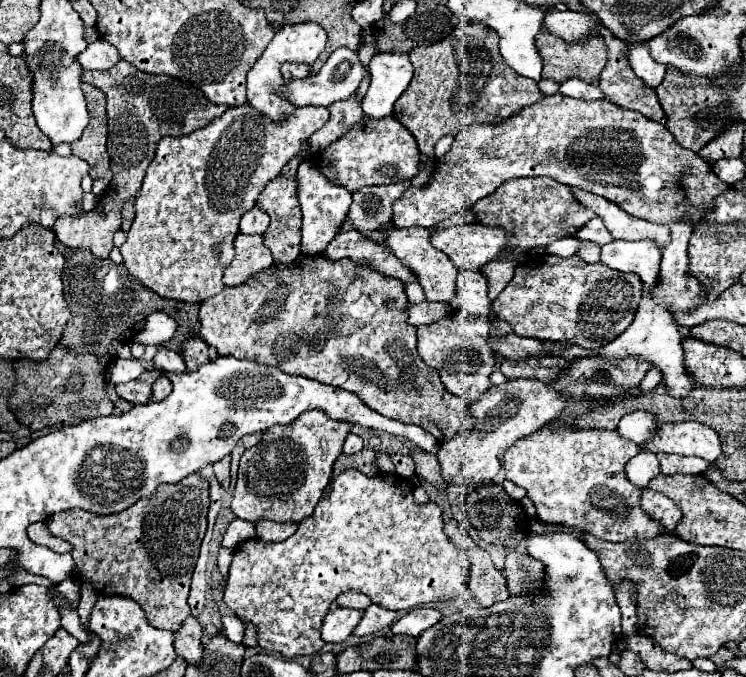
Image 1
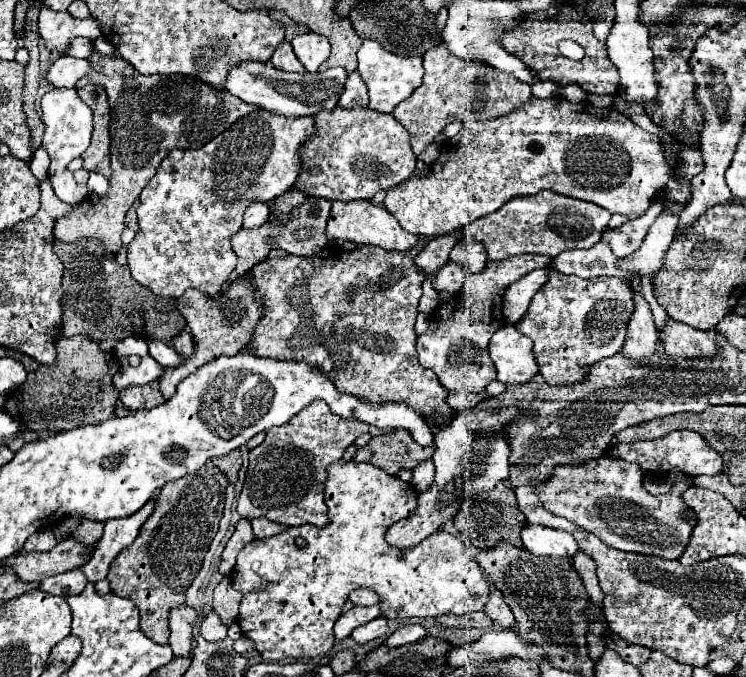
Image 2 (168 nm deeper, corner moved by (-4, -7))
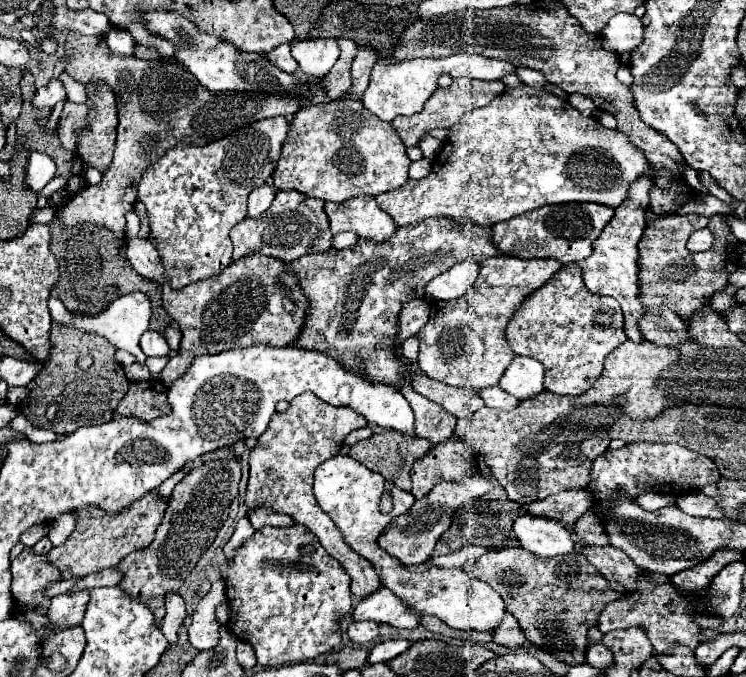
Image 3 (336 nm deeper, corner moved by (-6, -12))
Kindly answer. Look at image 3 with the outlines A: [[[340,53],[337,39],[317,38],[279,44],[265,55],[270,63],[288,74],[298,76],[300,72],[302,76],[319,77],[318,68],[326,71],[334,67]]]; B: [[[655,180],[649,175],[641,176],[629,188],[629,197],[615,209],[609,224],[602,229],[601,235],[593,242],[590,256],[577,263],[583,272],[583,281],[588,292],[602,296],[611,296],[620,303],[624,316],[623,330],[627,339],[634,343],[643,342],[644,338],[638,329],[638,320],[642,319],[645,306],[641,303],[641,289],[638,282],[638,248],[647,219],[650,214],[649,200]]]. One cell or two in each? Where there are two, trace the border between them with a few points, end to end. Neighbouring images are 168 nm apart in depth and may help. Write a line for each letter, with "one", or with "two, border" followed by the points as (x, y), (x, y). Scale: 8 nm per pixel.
A: two, border (291, 43), (290, 53), (299, 71)
B: one

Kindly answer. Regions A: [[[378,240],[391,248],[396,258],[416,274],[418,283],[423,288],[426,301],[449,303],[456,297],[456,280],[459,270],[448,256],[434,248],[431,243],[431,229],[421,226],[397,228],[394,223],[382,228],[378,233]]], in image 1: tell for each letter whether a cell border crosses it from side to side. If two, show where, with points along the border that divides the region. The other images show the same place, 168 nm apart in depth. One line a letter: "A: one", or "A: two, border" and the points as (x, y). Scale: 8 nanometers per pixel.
A: one

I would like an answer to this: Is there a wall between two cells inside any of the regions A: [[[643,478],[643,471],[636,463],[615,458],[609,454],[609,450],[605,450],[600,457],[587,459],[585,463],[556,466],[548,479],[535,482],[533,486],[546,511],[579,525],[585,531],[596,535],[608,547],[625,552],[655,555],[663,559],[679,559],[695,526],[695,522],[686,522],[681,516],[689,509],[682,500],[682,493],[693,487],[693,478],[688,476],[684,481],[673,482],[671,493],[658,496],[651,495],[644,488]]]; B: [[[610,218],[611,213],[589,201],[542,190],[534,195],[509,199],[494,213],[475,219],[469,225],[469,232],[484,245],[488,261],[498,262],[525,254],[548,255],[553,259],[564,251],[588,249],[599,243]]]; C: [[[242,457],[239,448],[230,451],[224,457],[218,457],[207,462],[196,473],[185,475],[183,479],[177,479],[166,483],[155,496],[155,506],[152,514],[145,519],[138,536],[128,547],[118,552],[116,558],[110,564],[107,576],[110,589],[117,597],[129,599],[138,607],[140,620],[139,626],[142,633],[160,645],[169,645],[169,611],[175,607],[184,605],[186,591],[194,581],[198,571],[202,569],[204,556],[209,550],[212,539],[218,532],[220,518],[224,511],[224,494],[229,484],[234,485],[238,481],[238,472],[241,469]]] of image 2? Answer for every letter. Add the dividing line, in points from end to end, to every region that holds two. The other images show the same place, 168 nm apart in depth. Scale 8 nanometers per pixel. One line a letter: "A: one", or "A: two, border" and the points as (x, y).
A: one
B: one
C: two, border (210, 462), (223, 473), (229, 483)

